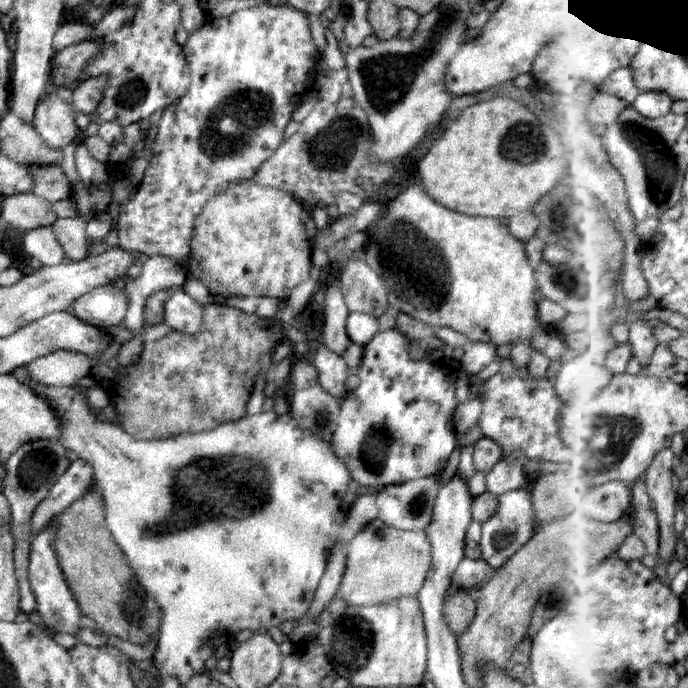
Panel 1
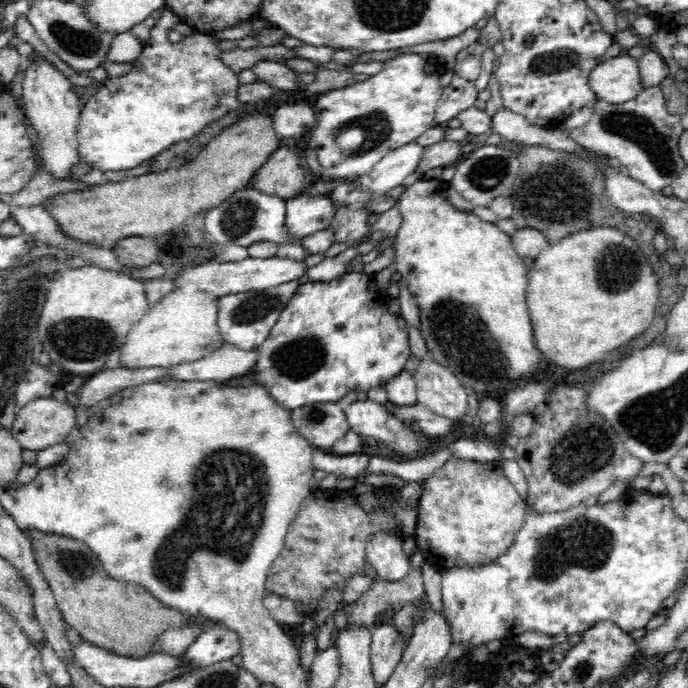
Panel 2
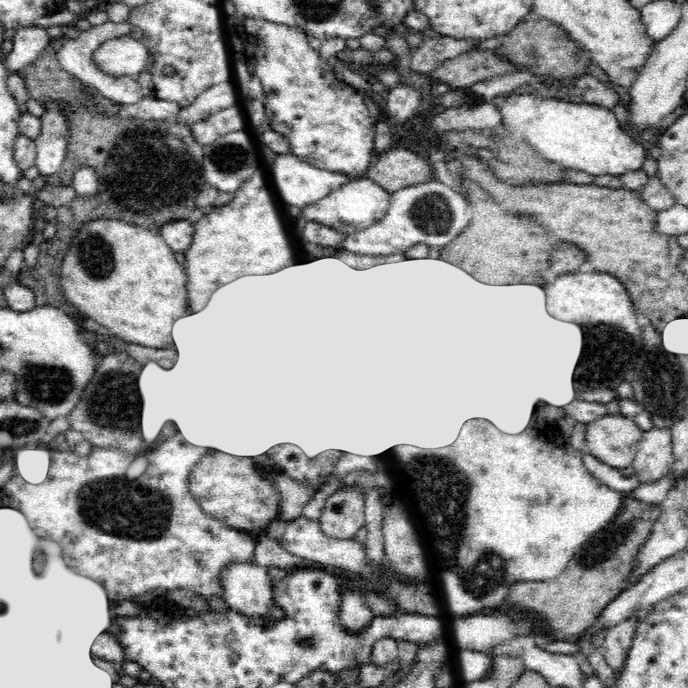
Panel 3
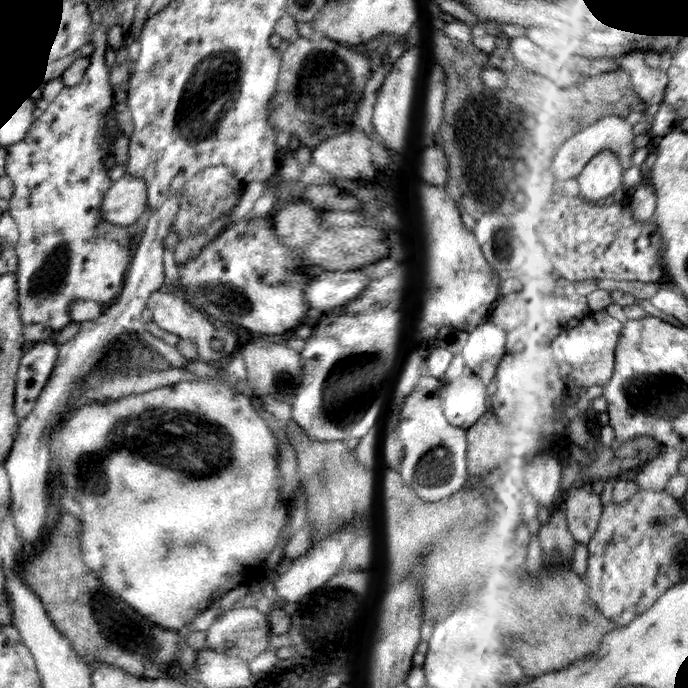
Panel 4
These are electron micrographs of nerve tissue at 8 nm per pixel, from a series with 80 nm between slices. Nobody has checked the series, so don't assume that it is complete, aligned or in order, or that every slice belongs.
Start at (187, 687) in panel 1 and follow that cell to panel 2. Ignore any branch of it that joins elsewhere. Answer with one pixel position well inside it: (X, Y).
(6, 459)

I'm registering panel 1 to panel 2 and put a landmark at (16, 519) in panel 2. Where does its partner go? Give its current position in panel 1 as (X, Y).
(167, 677)

